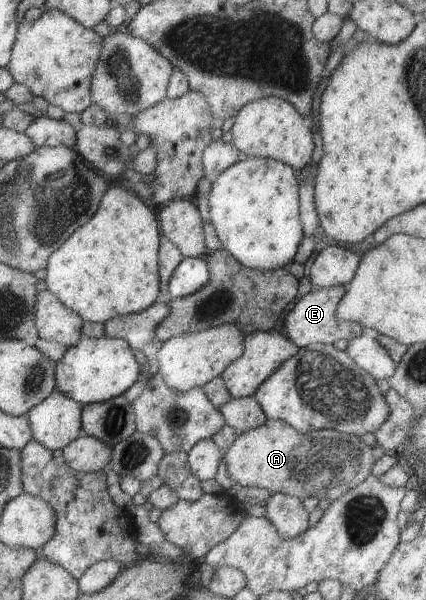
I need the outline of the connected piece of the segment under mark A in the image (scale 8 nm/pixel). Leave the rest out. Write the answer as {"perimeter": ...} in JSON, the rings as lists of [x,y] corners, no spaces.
{"perimeter":[[[267,419],[260,426],[239,433],[223,452],[223,458],[226,476],[235,484],[266,488],[270,494],[280,493],[300,500],[309,496],[336,500],[370,475],[374,464],[371,448],[356,435],[334,429],[301,433],[278,419]]]}

